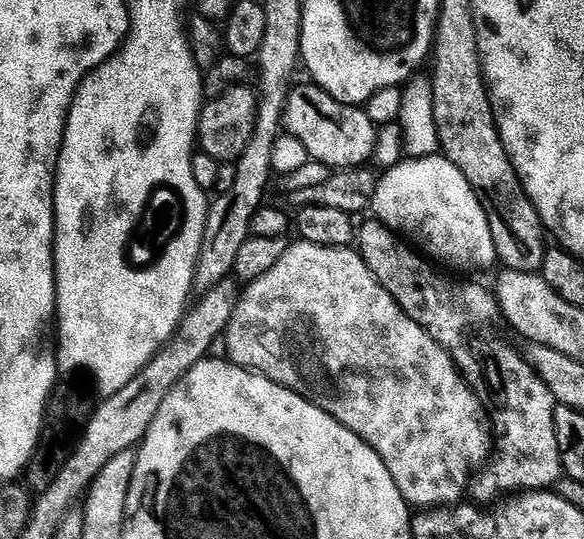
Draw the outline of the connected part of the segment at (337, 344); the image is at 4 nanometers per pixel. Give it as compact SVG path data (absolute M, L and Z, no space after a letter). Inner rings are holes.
M296 240L289 245L287 252L282 256L282 260L278 260L278 264L274 264L274 268L270 268L270 272L266 272L262 276L251 279L247 283L248 287L245 285L243 287L242 293L238 301L236 302L236 307L234 308L234 316L230 320L228 329L226 331L226 342L228 338L228 354L227 357L233 362L235 366L245 366L247 370L254 370L257 374L265 374L270 380L274 380L280 386L286 387L288 390L292 390L295 394L300 394L302 397L307 398L309 402L313 402L318 408L322 408L326 413L331 416L334 420L338 420L346 427L350 432L354 432L359 436L360 439L372 449L377 456L379 456L382 461L386 464L386 468L390 472L390 476L394 480L394 484L398 484L398 488L402 492L404 501L408 503L409 507L412 508L435 508L438 506L454 506L457 505L467 495L468 492L468 482L474 475L474 471L477 468L483 467L485 465L486 459L484 457L488 454L488 430L484 427L484 410L480 407L480 398L475 393L477 392L473 387L468 386L467 380L461 375L459 370L456 368L456 362L452 359L447 352L443 350L442 347L437 344L433 338L430 336L430 332L423 330L422 327L418 325L417 322L412 320L410 316L395 302L394 296L390 294L376 278L374 272L364 263L363 256L358 253L355 249L344 247L326 247L319 246L316 243L310 243L303 240Z

